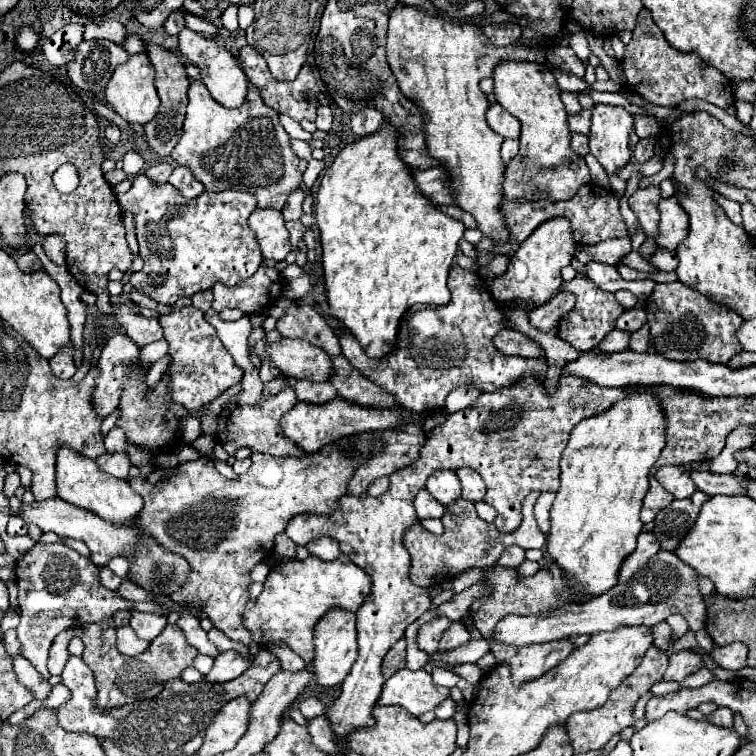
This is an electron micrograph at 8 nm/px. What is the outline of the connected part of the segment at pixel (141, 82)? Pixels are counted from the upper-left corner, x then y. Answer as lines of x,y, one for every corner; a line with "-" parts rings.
134,54
130,56
130,60
126,64
120,64
106,90
106,102
116,110
116,114
120,114
128,124
140,124
140,126
146,126
158,112
158,106
160,106
160,98
156,94
156,88
154,88
154,68
148,60
146,54

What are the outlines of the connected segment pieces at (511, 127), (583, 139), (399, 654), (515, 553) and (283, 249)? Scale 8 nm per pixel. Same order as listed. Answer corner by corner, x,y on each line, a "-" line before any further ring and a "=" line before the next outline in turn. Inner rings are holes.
494,102
488,108
486,122
488,122
488,126
496,134
500,134
504,138
518,138
520,136
520,124
518,124
518,120
510,112
506,112
498,102
=
572,134
572,148
576,154
580,156
586,156
588,154
588,136
582,136
582,134
=
398,640
388,650
388,654
384,656
384,662
382,662
382,674
384,674
384,678
390,678
392,674
396,674
402,668
406,668
406,640
=
520,546
506,548
498,560
500,566
510,566
510,568
518,568
522,562
524,562
524,548
=
256,208
250,216
250,228
256,232
264,258
282,262
288,256
292,246
280,210

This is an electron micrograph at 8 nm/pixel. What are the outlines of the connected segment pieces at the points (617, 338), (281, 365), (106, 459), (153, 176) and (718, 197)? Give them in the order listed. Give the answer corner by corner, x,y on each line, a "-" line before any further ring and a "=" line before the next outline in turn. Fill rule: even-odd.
612,330
612,332
600,342
600,348
606,350
606,352
622,352
622,350
628,348
628,342
630,342
630,332
=
282,338
274,344
260,340
250,348
250,356
258,356
260,360
272,362
282,374
290,378
328,382
332,374
330,356
318,346
312,346
310,342
302,342
302,340
=
118,452
118,454
102,454
98,460
96,460
98,468
112,474
114,478
120,478
120,480
126,480
128,478
128,470
130,470
130,458
124,454
124,452
=
160,162
160,164
150,166
144,174
146,174
152,182
166,182
168,176
172,174
172,170
174,170
174,166
172,166
170,162
=
714,192
714,200
724,208
724,212
728,214
728,218
734,222
734,224
739,224
741,222
737,222
737,220
740,221
740,212
741,212
741,204
738,204
738,202
734,202
734,200
728,200
728,198
724,198
722,194
718,194
718,192

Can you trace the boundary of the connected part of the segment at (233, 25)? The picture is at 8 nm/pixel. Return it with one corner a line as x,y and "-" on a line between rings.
230,6
230,8
224,12
224,16
222,16
222,26
224,26
224,30
228,30
230,34
238,30
238,16
236,16
236,12
238,12
238,8
236,8
236,6

